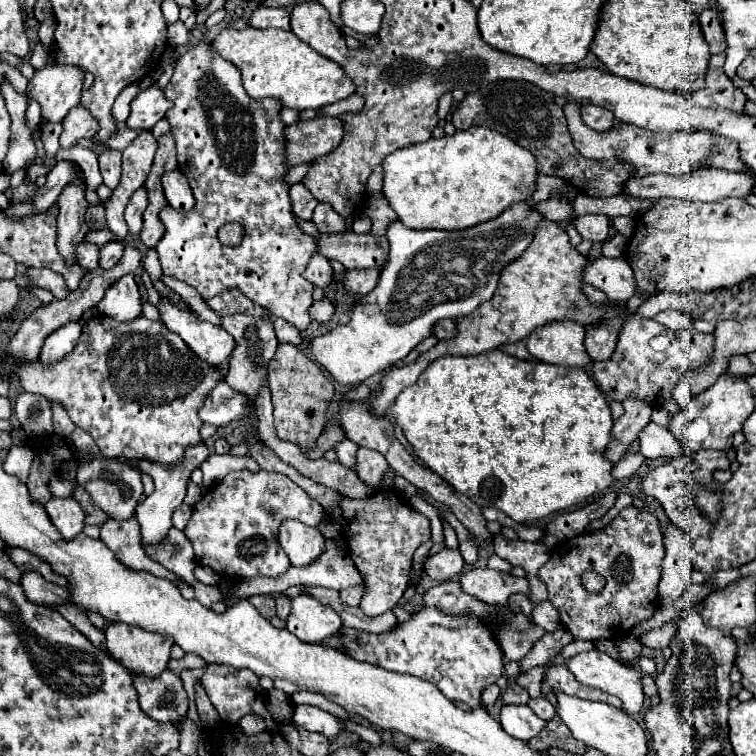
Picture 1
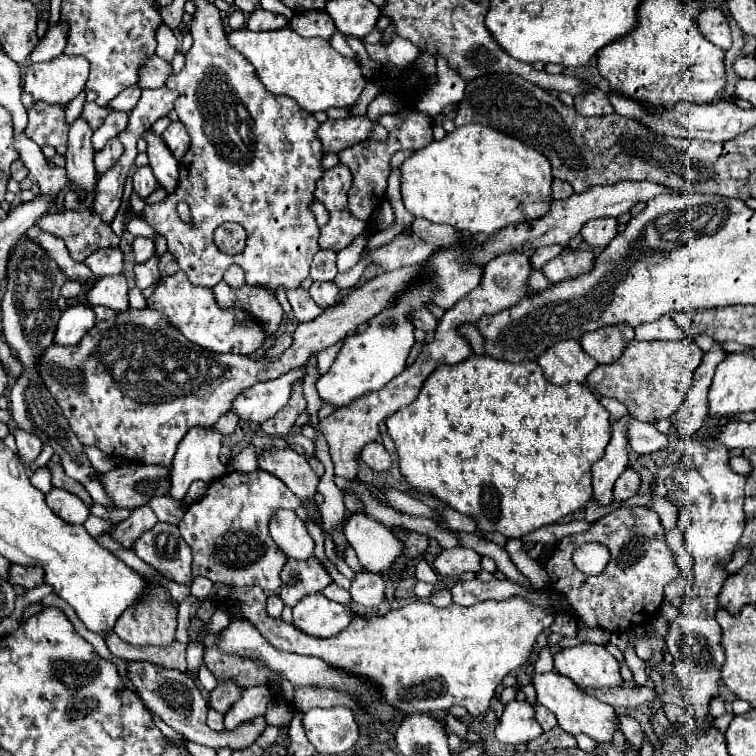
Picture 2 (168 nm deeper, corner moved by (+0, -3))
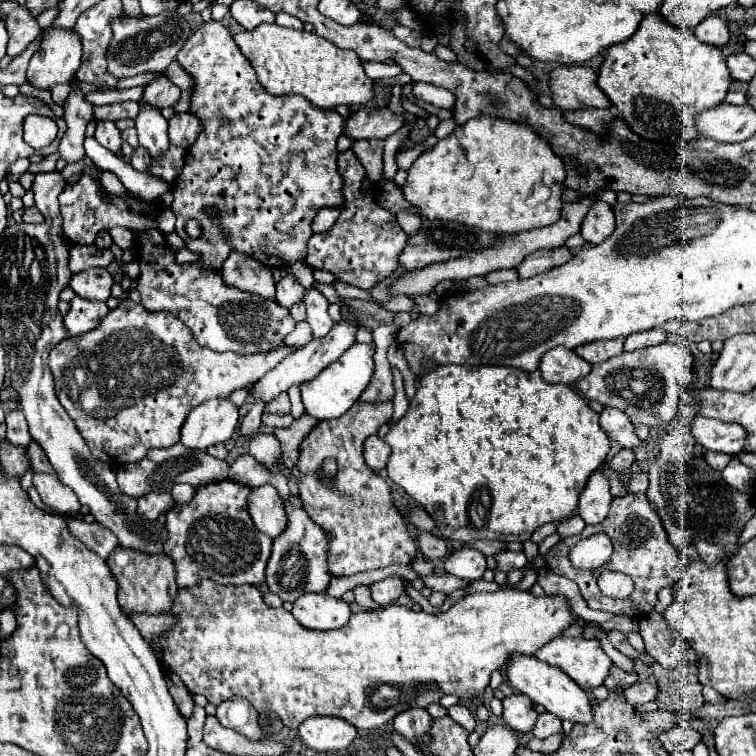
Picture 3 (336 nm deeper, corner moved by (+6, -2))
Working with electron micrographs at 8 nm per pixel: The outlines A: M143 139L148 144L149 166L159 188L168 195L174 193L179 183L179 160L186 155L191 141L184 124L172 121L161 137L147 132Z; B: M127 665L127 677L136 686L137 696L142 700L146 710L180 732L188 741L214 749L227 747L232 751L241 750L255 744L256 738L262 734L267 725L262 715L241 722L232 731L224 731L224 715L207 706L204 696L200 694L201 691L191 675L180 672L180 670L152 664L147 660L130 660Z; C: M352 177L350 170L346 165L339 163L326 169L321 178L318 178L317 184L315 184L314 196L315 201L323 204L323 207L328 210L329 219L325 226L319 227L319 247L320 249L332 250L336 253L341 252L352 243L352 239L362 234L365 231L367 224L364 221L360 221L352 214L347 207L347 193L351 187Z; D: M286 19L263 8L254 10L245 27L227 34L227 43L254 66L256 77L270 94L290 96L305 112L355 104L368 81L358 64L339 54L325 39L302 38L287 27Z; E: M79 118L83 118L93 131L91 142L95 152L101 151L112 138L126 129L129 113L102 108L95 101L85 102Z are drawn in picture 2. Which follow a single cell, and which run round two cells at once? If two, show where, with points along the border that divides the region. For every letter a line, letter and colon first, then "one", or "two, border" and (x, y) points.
A: two, border (161, 136), (169, 151), (178, 160)
B: two, border (208, 707), (206, 709), (205, 723), (211, 729), (219, 732), (223, 731)
C: one
D: two, border (245, 27), (254, 31), (286, 27)
E: two, border (110, 109), (103, 122), (93, 131)

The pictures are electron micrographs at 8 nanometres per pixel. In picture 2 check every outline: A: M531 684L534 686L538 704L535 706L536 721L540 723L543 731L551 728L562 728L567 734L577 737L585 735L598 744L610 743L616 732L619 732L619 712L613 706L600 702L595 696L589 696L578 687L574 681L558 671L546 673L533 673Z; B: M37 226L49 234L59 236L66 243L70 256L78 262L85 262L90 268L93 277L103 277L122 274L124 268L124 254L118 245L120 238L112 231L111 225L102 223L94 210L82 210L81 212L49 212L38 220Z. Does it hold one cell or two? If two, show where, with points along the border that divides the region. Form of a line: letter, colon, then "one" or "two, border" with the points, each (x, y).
A: two, border (538, 703), (544, 705), (555, 716), (557, 726)
B: two, border (117, 247), (102, 247), (94, 251), (85, 261)

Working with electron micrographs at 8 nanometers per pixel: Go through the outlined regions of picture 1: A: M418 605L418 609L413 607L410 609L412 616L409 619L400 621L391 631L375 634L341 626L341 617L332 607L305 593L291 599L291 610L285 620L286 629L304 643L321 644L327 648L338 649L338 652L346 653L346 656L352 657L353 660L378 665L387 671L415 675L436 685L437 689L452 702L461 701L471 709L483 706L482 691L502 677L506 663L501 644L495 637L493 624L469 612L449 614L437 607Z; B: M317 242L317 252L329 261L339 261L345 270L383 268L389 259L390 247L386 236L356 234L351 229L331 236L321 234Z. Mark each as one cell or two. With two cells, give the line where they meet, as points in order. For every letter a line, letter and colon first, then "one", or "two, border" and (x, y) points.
A: two, border (341, 626), (334, 634), (320, 643)
B: one

